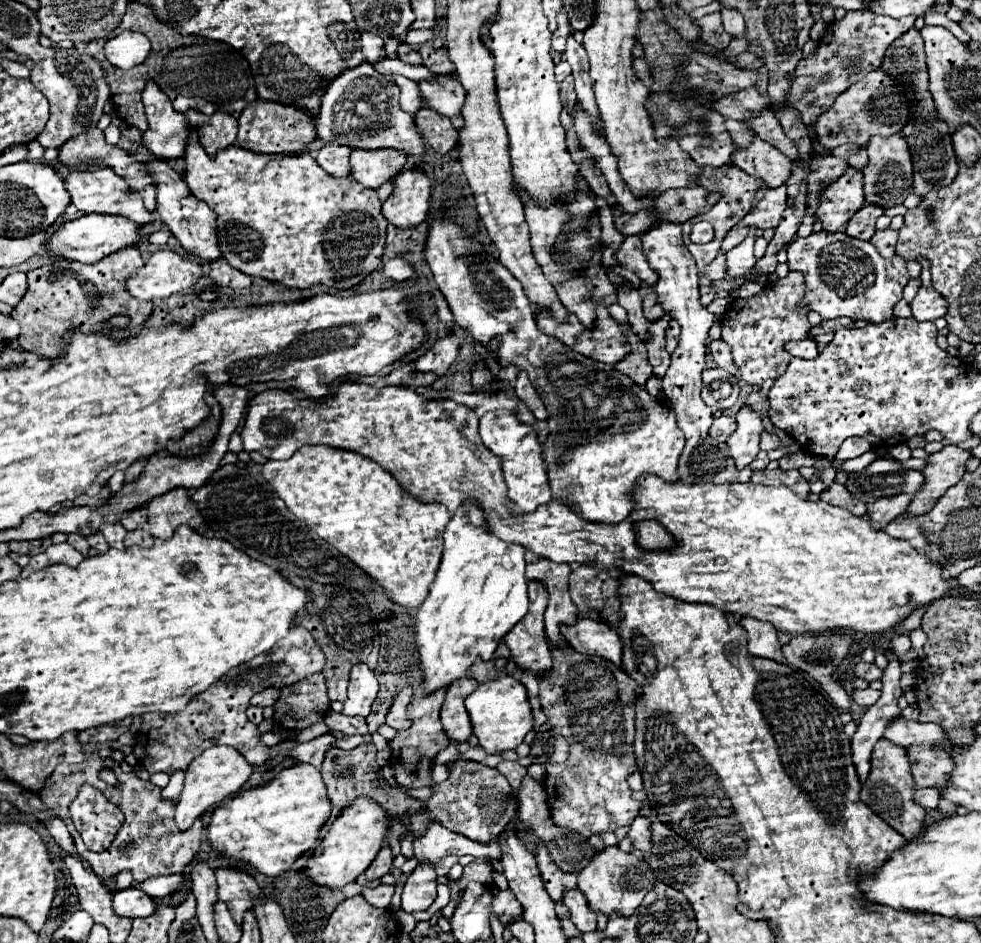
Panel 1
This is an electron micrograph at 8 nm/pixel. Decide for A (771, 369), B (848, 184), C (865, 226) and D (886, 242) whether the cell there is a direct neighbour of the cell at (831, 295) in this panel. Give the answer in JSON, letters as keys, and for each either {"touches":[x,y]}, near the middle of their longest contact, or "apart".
{"A":{"touches":[804,287]},"B":{"touches":[833,232]},"C":{"touches":[856,237]},"D":{"touches":[879,252]}}

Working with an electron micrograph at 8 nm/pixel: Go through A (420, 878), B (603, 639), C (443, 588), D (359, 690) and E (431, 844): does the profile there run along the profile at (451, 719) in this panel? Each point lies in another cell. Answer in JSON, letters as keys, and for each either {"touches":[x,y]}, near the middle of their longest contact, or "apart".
{"A":"apart","B":"apart","C":{"touches":[456,680]},"D":"apart","E":"apart"}

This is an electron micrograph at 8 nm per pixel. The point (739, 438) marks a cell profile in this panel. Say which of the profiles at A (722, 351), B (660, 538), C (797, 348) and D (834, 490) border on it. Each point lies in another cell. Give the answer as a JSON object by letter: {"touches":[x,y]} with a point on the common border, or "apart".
{"A":"apart","B":"apart","C":"apart","D":"apart"}

